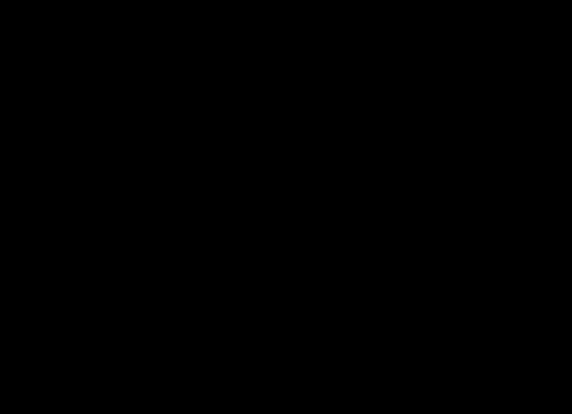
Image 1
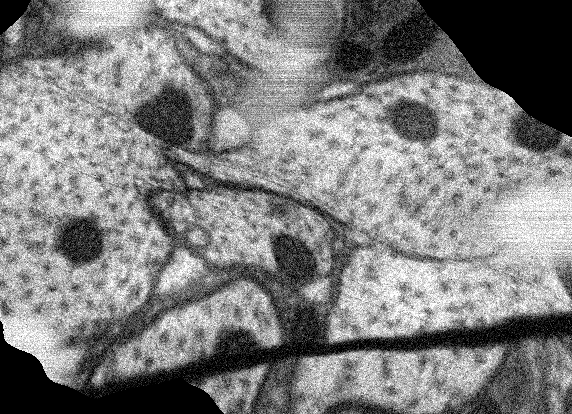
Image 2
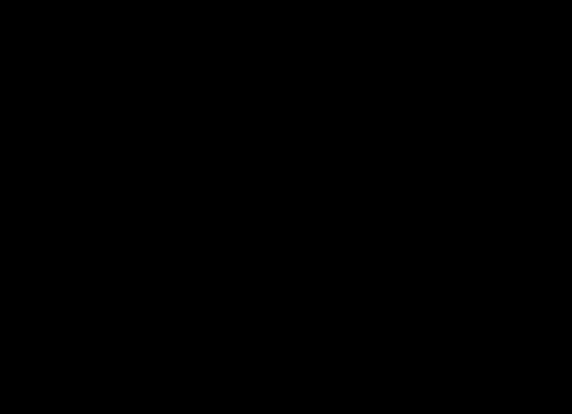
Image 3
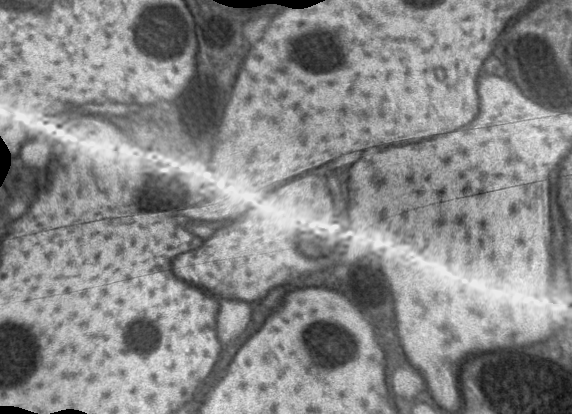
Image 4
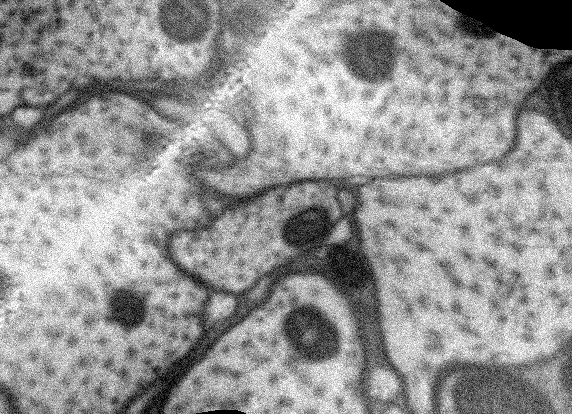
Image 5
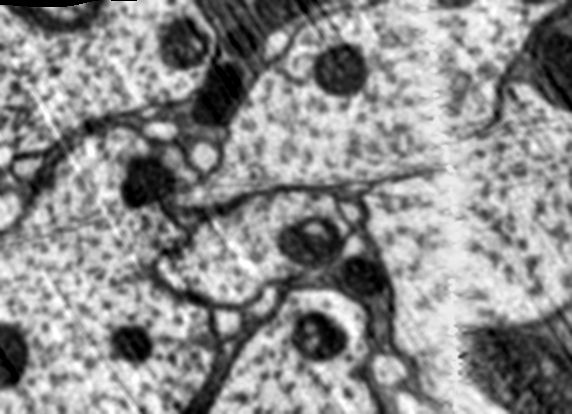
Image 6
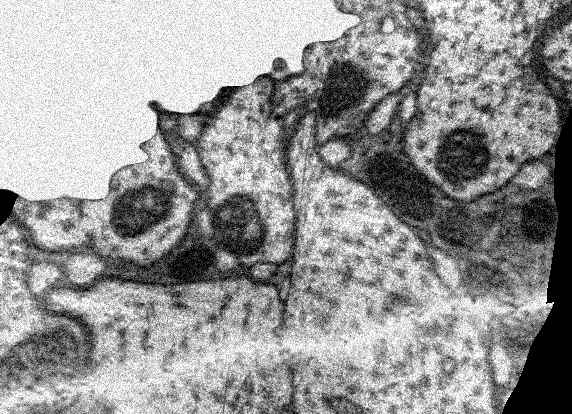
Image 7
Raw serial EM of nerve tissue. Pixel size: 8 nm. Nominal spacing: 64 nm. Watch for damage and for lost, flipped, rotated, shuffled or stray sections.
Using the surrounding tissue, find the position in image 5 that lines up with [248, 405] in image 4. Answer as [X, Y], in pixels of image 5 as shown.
[217, 390]

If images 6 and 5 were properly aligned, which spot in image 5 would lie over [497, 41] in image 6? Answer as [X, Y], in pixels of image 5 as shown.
[517, 74]

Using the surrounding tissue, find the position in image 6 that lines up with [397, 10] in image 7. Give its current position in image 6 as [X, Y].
[65, 168]

